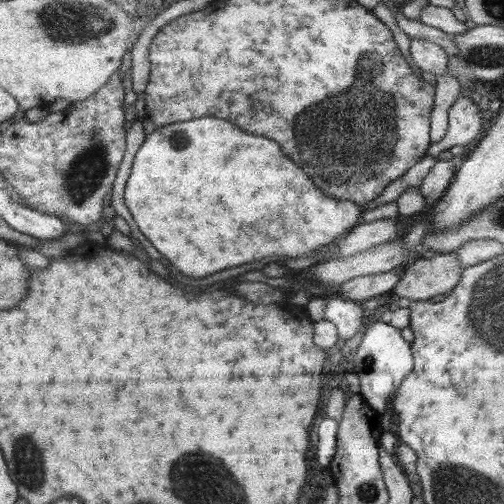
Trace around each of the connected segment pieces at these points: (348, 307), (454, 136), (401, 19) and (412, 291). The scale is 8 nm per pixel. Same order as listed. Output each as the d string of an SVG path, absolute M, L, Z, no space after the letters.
M329 294L325 308L324 319L333 322L337 327L340 341L356 336L364 326L363 318L368 313L363 305L349 299L342 299L336 294Z
M459 96L456 102L450 107L449 125L447 133L440 142L433 142L428 146L426 154L432 156L436 161L439 160L439 154L449 150L452 146L466 146L482 130L483 112L469 97Z
M395 14L400 30L403 30L410 39L422 39L441 46L449 59L457 54L457 46L453 35L442 32L439 28L431 27L420 20L408 19L403 14Z
M456 253L415 257L393 289L399 297L411 302L428 301L437 295L452 292L460 281L462 270Z

